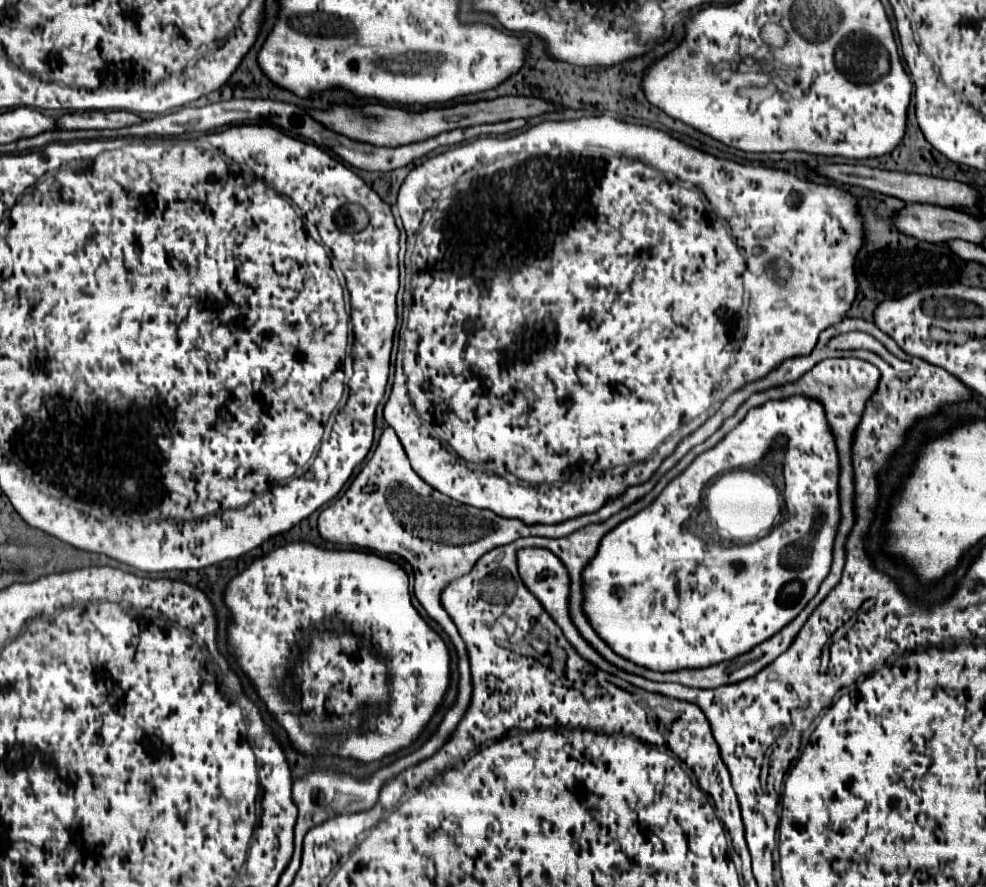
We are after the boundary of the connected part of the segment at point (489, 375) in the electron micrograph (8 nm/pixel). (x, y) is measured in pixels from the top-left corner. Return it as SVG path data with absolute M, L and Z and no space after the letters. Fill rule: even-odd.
M610 116L545 120L514 136L483 137L434 156L416 166L398 192L398 210L408 237L417 233L424 212L432 204L432 216L424 230L418 232L412 252L416 276L412 278L414 300L404 332L404 366L402 342L396 358L392 394L384 406L383 416L396 430L412 468L424 482L452 500L494 510L504 518L520 518L526 524L558 524L586 512L596 512L608 498L622 494L632 484L646 482L662 460L674 452L680 438L698 430L730 392L766 376L786 358L810 354L818 334L846 316L856 294L854 256L862 247L864 231L853 194L836 186L812 184L782 170L764 168L760 162L755 166L742 166L732 160L720 160L654 128L620 122ZM668 172L674 176L670 178ZM618 206L626 206L626 214L618 214ZM779 258L787 258L786 268L780 264L780 270L786 272L772 272L770 268L764 272L768 264ZM749 260L760 262L758 268L752 268L756 274L760 272L760 276L756 286L745 285L749 280L746 278L742 288L742 272L746 266L749 269ZM508 474L514 474L518 480L510 480Z

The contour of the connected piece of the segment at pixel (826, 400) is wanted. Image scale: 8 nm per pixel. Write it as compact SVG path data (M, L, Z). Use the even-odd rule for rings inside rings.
M830 358L830 360L822 360L818 362L810 372L806 372L806 376L790 382L790 384L782 384L782 386L774 386L774 388L768 388L768 390L762 390L762 392L756 392L752 394L736 412L734 416L730 416L722 428L718 428L718 432L714 432L706 442L702 442L700 446L694 446L672 470L668 470L656 486L664 488L668 484L668 480L672 480L674 476L678 476L698 454L710 450L716 442L722 440L722 436L726 432L730 432L734 426L738 426L742 422L742 418L746 416L746 412L750 408L756 408L756 406L762 406L764 402L768 400L780 400L780 398L786 398L786 396L792 396L792 394L804 394L804 396L812 396L816 400L820 400L824 404L824 410L826 410L826 418L828 418L828 424L830 428L834 428L834 436L836 436L836 444L840 446L838 448L839 458L842 460L840 464L840 510L842 510L842 522L838 526L838 536L834 541L834 564L832 568L844 568L846 559L846 540L850 536L850 530L856 522L856 516L854 514L854 471L852 465L852 444L854 444L854 428L858 428L858 420L862 420L862 412L866 408L866 402L870 400L870 396L874 394L874 388L878 388L878 380L880 380L880 372L874 364L866 362L866 360L858 360L858 358Z

